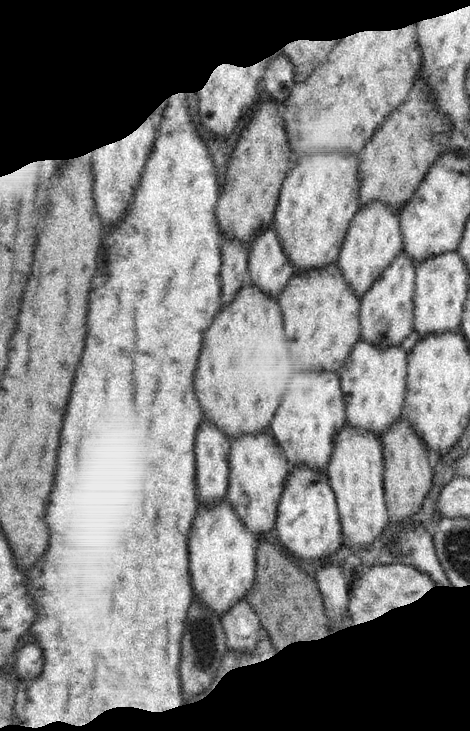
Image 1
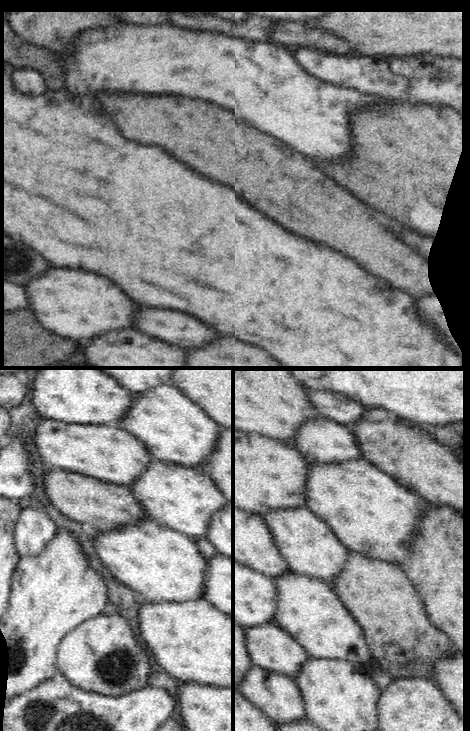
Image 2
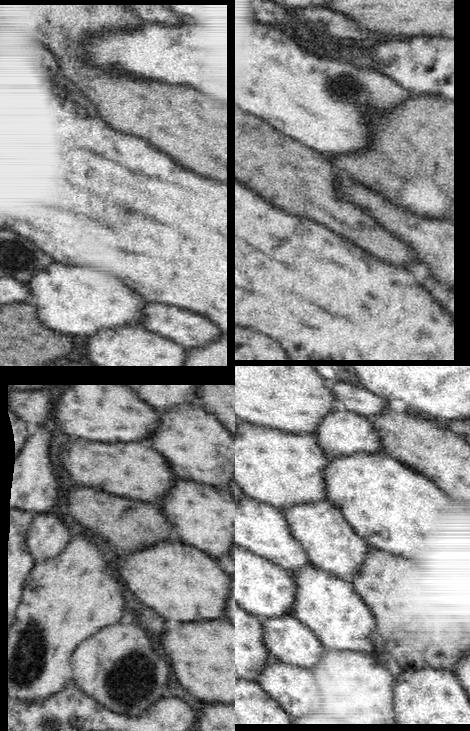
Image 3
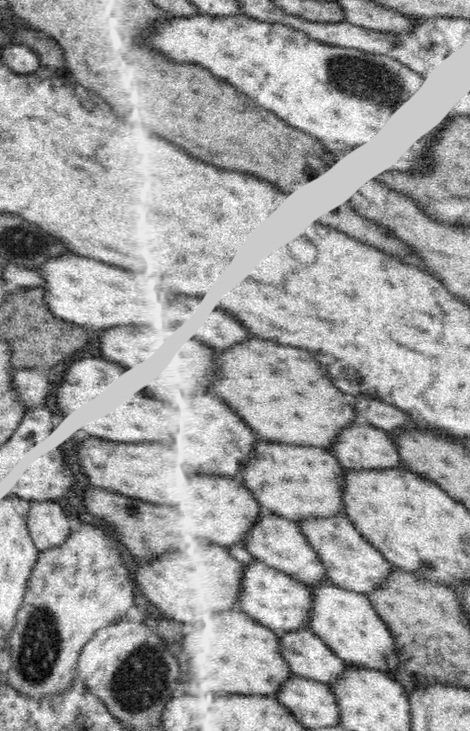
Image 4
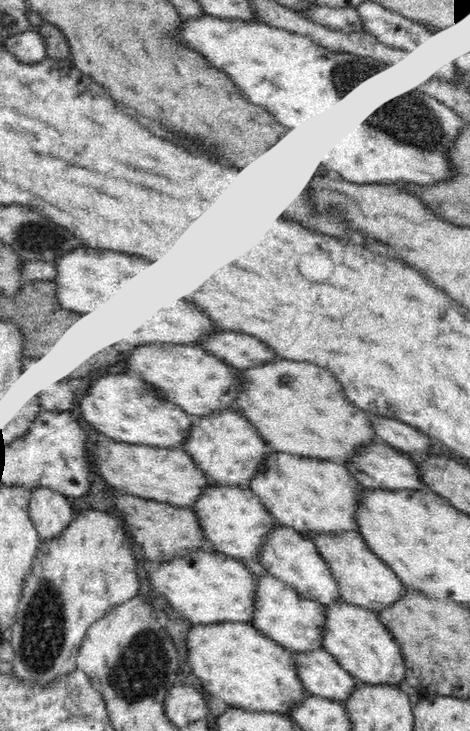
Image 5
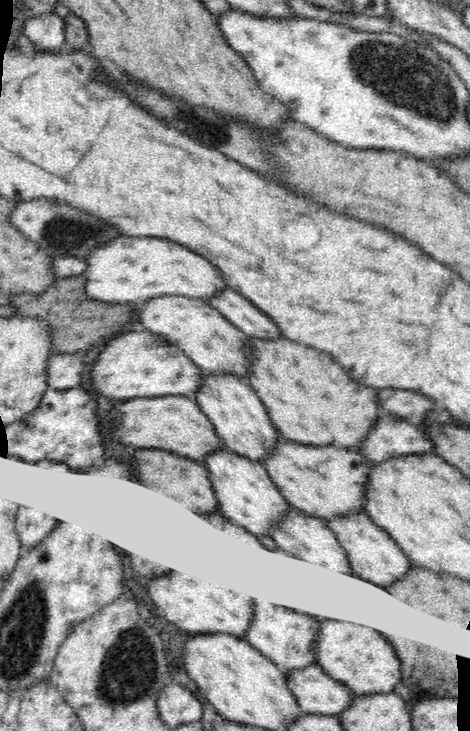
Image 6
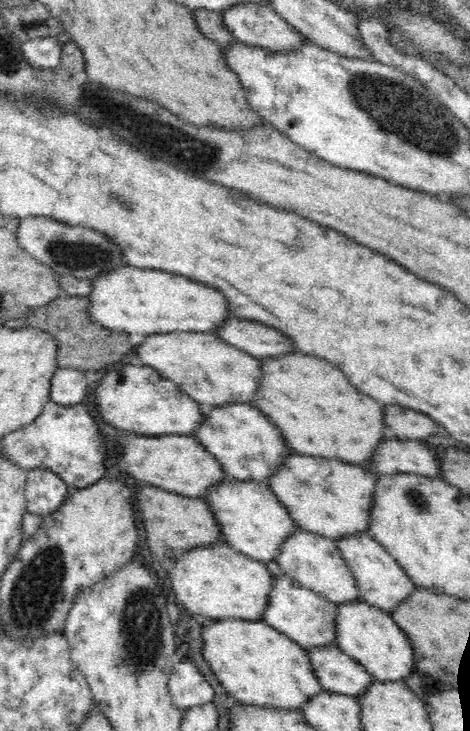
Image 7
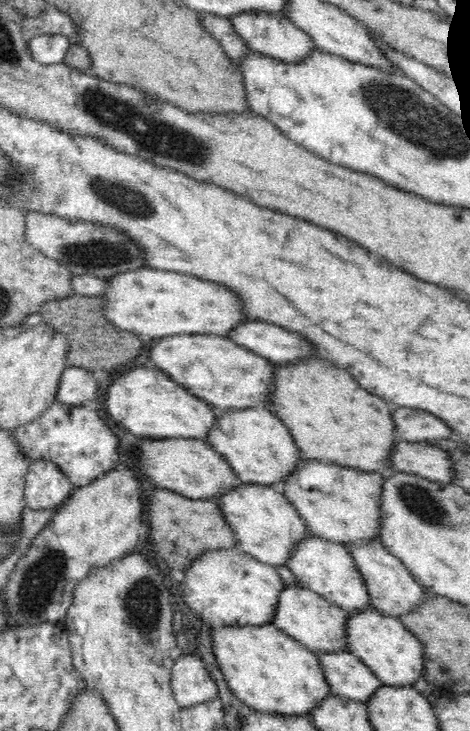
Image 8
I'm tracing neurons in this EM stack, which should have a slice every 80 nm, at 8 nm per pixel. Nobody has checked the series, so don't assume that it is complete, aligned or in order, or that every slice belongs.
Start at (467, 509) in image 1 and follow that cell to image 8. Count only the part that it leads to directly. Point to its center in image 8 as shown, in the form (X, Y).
(47, 486)

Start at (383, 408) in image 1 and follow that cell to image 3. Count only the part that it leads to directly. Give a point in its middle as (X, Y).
(210, 518)

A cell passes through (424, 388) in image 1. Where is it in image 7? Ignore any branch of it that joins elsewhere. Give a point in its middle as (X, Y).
(220, 583)

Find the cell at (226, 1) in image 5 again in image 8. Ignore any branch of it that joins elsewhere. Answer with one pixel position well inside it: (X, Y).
(274, 36)

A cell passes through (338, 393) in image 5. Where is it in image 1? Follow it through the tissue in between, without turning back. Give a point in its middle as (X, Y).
(246, 364)

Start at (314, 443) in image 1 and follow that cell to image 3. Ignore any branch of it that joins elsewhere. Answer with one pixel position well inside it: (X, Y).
(201, 449)

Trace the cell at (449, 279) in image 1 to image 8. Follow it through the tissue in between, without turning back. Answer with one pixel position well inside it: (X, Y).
(323, 627)

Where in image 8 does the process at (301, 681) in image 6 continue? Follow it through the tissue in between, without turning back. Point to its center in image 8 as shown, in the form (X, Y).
(350, 678)

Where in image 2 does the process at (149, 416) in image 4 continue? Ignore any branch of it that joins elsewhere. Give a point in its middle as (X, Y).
(74, 391)

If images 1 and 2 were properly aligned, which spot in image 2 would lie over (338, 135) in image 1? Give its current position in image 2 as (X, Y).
(411, 544)

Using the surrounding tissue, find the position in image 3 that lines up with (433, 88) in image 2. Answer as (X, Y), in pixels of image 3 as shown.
(426, 71)

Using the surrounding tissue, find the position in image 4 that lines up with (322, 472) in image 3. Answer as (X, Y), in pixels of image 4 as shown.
(327, 480)

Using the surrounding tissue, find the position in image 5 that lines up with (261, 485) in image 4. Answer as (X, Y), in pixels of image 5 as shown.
(260, 491)

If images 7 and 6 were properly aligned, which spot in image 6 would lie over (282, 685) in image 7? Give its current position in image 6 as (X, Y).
(272, 712)

